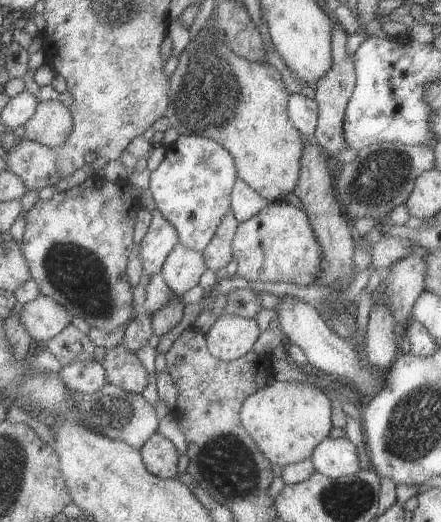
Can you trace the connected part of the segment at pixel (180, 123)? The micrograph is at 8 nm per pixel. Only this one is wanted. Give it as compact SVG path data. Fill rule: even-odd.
M210 18L199 35L191 38L169 80L170 101L165 116L171 127L180 135L199 135L213 139L226 148L234 158L237 177L248 183L268 204L284 201L287 195L294 192L299 182L304 144L301 133L290 121L288 102L291 95L275 67L266 61L252 63L234 55L219 33L215 32L215 23ZM208 30L214 30L214 34L211 35Z

